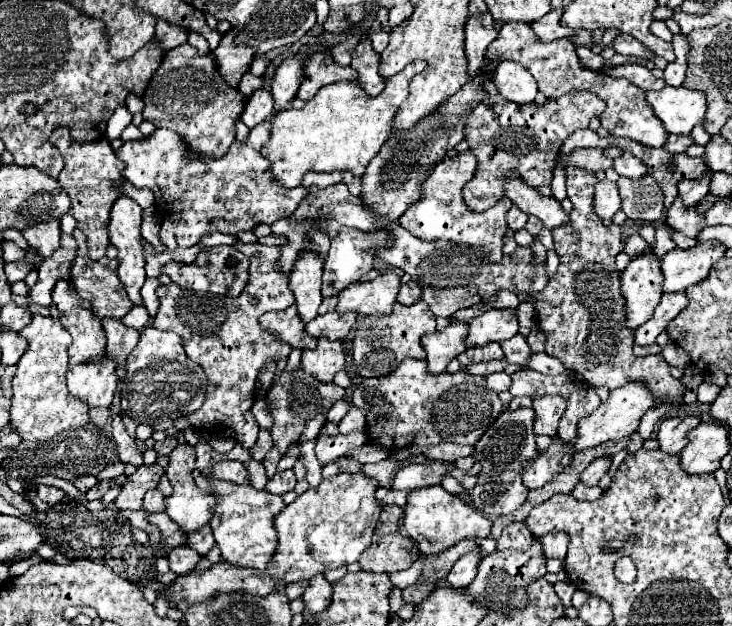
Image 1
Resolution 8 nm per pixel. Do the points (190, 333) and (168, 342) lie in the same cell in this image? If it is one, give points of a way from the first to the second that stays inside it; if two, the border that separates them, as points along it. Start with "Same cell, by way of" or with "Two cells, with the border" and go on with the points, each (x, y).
Two cells, with the border (153, 326), (161, 331), (173, 330), (181, 336), (187, 357), (203, 368), (208, 377), (208, 385)

